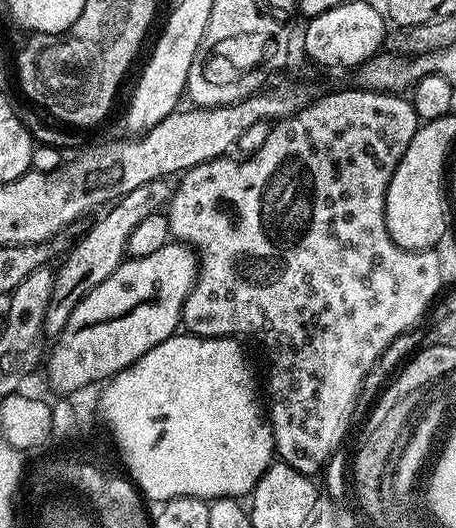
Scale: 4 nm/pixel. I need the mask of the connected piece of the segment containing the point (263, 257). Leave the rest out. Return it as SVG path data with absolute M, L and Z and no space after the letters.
M357 88L358 90L338 90L335 94L326 94L322 99L311 101L309 106L298 110L288 118L275 121L273 125L269 127L270 135L263 140L258 146L258 151L255 152L251 158L246 158L243 162L237 162L234 156L223 156L220 158L213 158L208 160L204 164L196 164L190 170L185 171L177 179L176 185L173 187L170 201L168 203L168 209L165 211L165 216L168 222L168 228L170 229L169 237L177 240L179 243L185 244L194 251L198 259L198 278L194 282L194 286L190 290L190 295L184 300L182 305L182 321L181 325L185 327L191 334L197 334L200 338L232 338L235 336L241 336L243 339L255 338L256 341L262 342L264 349L270 353L270 410L268 406L268 421L270 423L270 431L274 437L274 448L277 457L281 461L288 463L294 470L299 470L301 474L307 476L314 476L314 473L321 471L325 467L329 458L340 450L342 446L341 442L346 438L346 425L350 422L350 417L354 414L354 405L358 402L358 393L362 390L362 381L366 378L366 373L373 368L378 362L378 357L389 348L390 345L395 345L399 341L396 336L396 312L388 312L388 296L374 296L374 286L340 286L340 272L324 272L326 268L330 268L330 264L334 264L336 256L340 258L350 242L358 242L358 240L364 240L364 238L372 238L376 234L382 236L382 230L386 227L386 189L388 184L392 180L392 172L396 172L396 164L400 164L400 156L404 156L404 148L408 148L408 144L412 140L412 136L416 136L418 127L420 125L420 119L417 112L414 111L413 101L409 97L403 96L398 92L383 92L380 90L367 90L365 88Z

